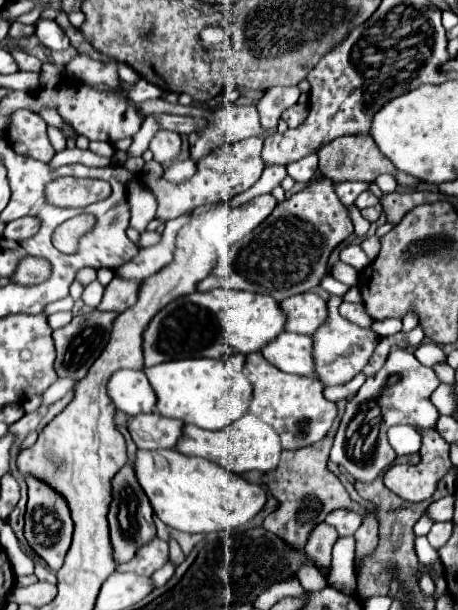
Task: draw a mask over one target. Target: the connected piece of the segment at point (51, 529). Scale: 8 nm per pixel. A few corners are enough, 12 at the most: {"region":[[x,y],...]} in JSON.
{"region":[[29,475],[25,539],[59,571],[73,539],[69,505]]}

